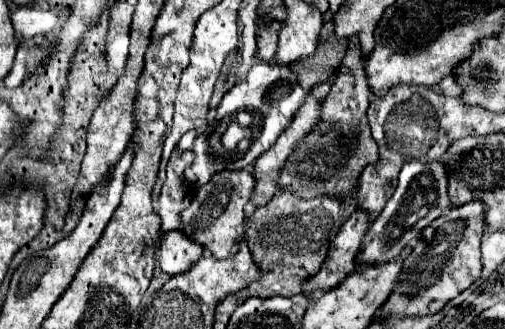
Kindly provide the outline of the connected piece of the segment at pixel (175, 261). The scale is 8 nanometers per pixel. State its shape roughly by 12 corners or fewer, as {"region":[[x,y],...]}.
{"region":[[167,232],[159,266],[167,276],[187,272],[203,248]]}

